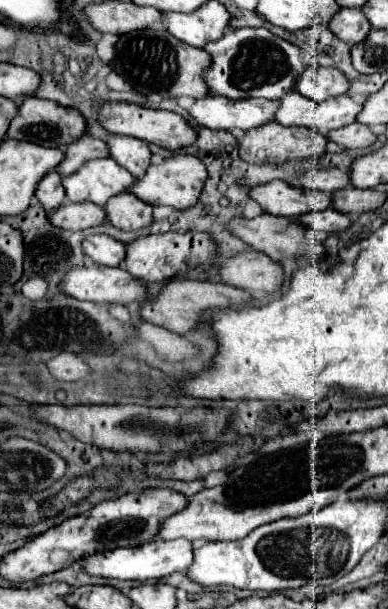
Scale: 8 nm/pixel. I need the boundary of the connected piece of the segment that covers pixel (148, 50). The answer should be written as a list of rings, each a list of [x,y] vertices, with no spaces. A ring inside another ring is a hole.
[[[136,30],[122,34],[116,42],[116,58],[110,62],[112,70],[120,74],[132,88],[140,90],[144,96],[160,94],[162,98],[172,96],[192,96],[200,98],[208,94],[208,88],[204,88],[202,70],[208,66],[210,56],[202,48],[188,46],[180,40],[176,40],[166,30]]]

